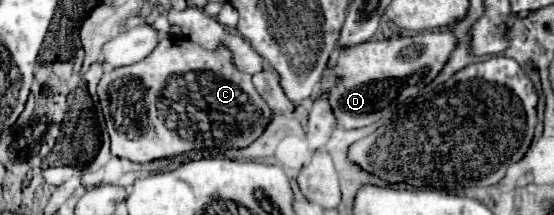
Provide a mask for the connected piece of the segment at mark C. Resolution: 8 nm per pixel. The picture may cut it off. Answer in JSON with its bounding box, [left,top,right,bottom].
[97,35,271,163]

